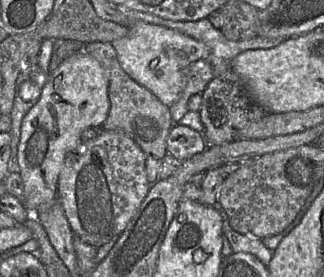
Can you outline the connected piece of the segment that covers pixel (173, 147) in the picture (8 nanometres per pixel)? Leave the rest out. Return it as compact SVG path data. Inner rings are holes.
M173 125L167 142L167 154L184 162L206 150L207 142L203 134L182 125Z

